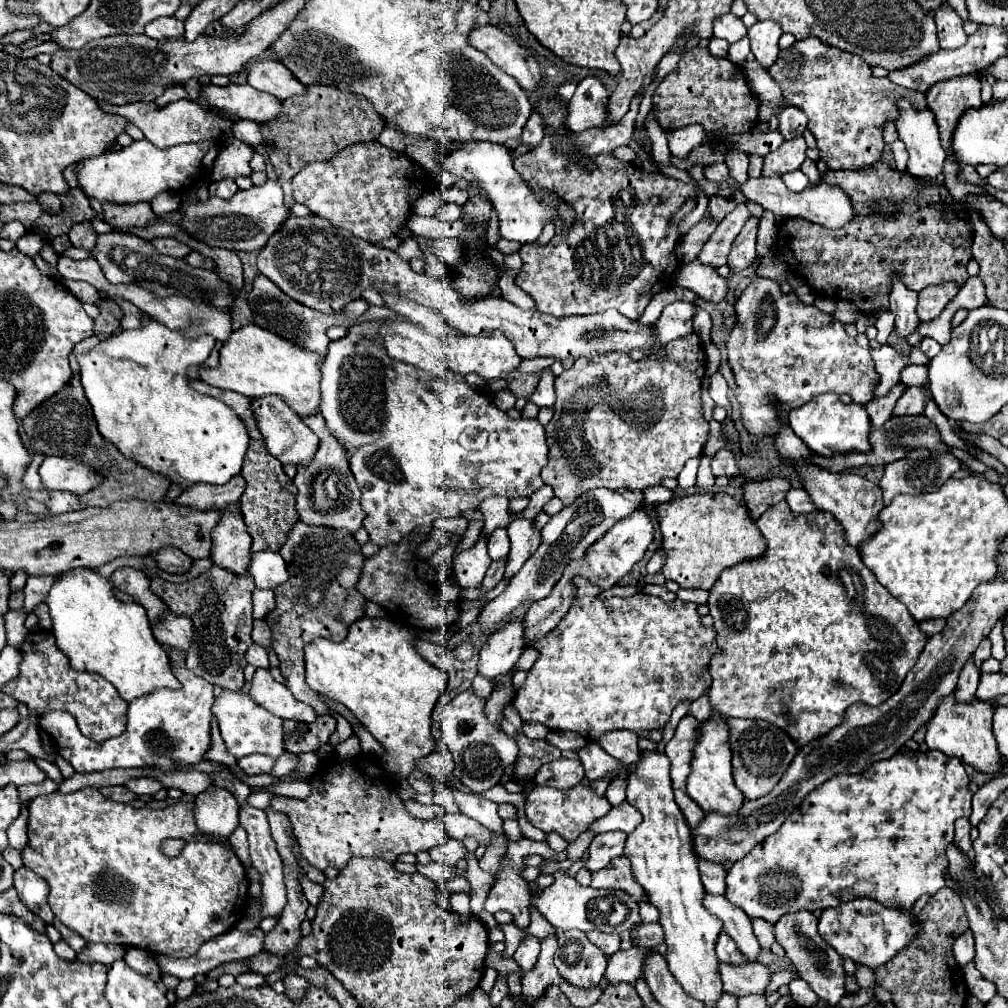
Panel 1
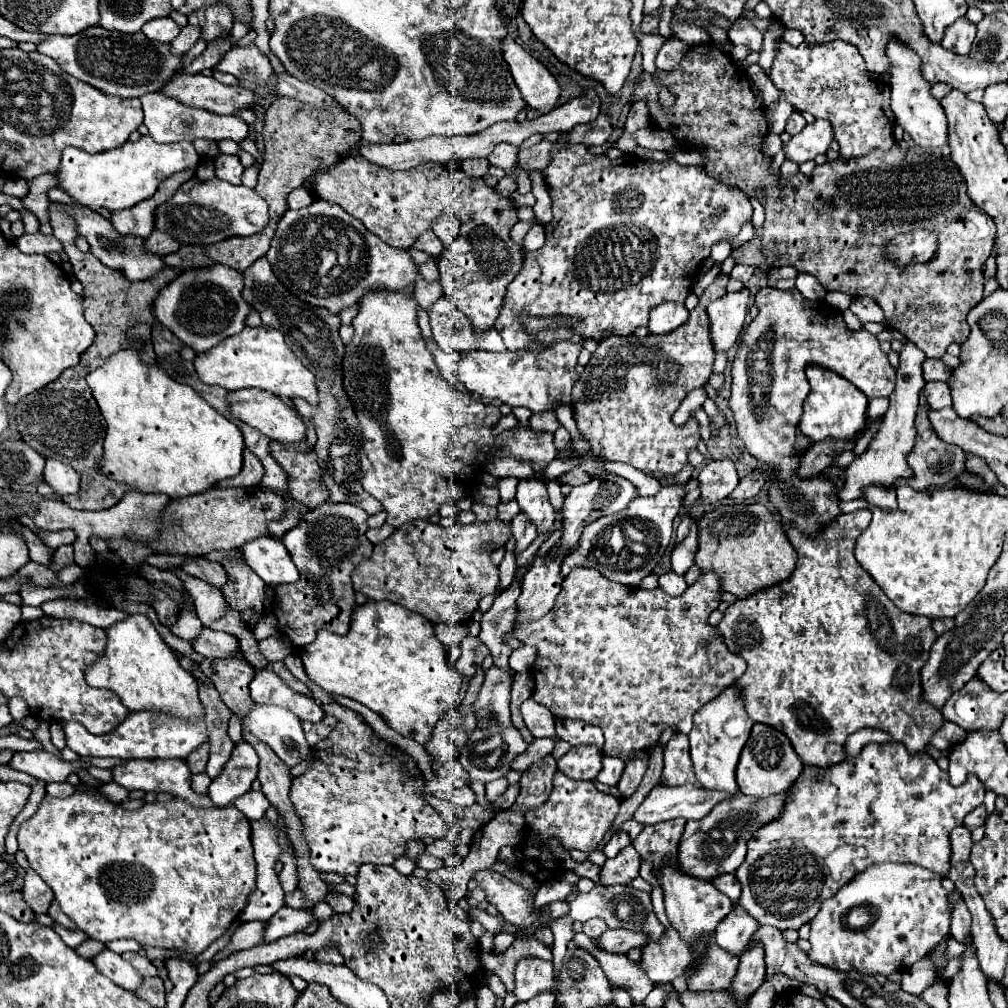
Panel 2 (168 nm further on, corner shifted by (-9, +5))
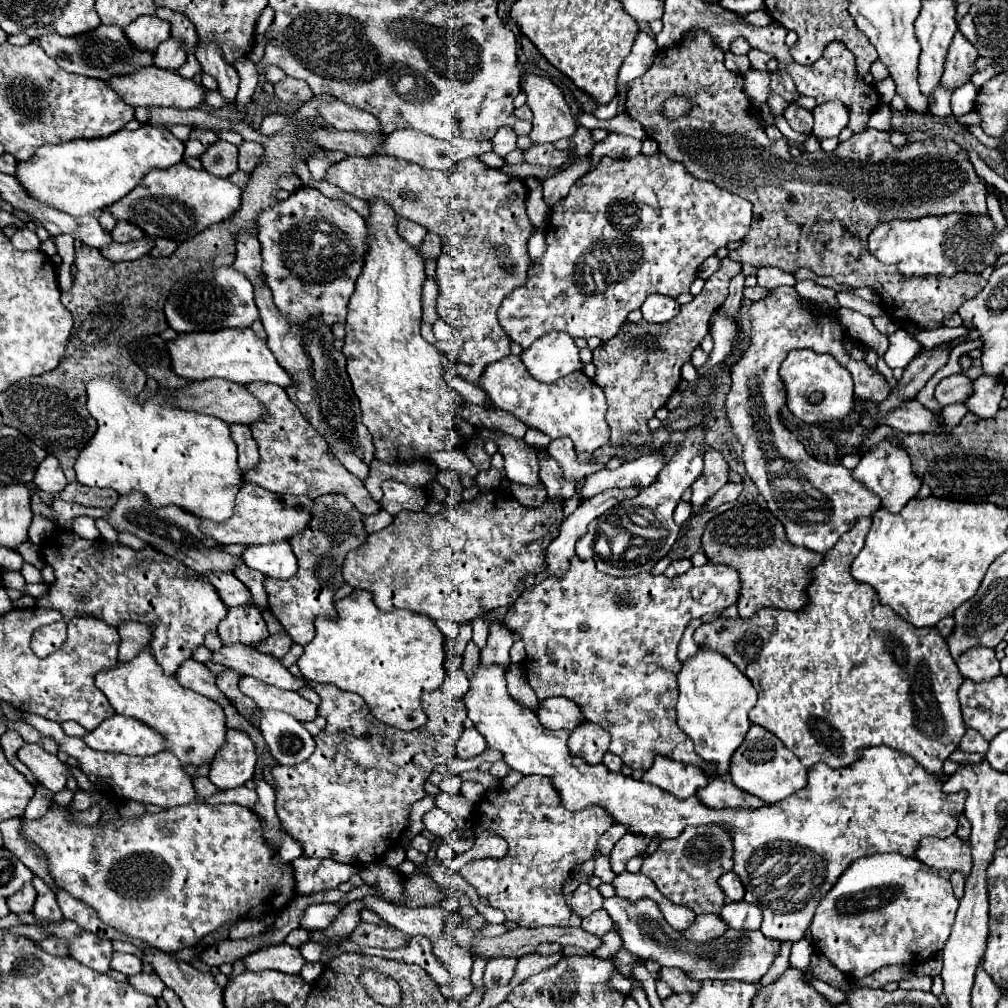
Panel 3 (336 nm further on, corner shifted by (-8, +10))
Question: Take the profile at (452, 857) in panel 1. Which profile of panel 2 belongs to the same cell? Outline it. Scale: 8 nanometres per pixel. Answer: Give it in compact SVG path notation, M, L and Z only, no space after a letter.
M435 839L433 843L427 845L425 851L427 851L429 855L433 855L433 857L445 859L445 857L449 857L449 855L453 853L453 845L451 845L449 841L445 841L445 839Z

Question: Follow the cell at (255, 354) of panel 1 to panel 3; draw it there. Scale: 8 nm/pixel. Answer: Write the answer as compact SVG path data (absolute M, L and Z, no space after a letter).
M226 328L218 332L200 332L200 334L180 334L174 342L168 342L172 354L172 368L176 374L190 380L208 380L224 378L238 384L250 382L272 382L282 388L292 386L290 374L278 364L276 356L268 348L266 340L258 338L250 328Z

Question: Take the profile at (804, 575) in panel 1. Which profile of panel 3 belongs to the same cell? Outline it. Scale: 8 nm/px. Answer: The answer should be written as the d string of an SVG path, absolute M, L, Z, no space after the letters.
M858 518L854 526L840 536L834 548L824 554L822 562L810 570L810 584L806 588L808 602L800 610L760 608L750 618L718 618L712 624L702 624L694 632L694 642L724 654L752 680L758 690L758 702L750 710L752 724L774 732L806 768L816 762L844 768L858 758L858 748L886 744L906 752L928 772L944 778L942 762L956 750L966 732L956 696L964 678L948 652L946 640L936 628L916 628L908 624L880 602L872 586L852 578L850 564L862 550L870 526L872 518Z

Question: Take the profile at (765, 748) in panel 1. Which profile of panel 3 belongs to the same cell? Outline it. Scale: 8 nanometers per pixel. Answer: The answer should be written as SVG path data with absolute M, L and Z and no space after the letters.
M752 724L744 742L740 744L740 750L732 756L730 766L730 778L732 782L742 788L744 792L750 792L758 796L760 800L772 804L788 798L796 790L806 786L806 768L802 762L782 744L780 738L776 738L770 730Z

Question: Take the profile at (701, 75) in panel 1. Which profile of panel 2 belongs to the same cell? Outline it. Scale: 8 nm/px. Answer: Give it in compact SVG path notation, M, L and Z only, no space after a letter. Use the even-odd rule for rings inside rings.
M711 43L689 47L679 69L657 69L655 75L643 71L641 83L633 89L633 103L637 101L647 103L651 123L657 129L669 131L681 145L691 147L707 159L703 169L709 177L741 189L747 197L759 199L759 203L765 207L763 227L753 233L749 243L733 251L735 263L747 263L751 267L759 267L761 271L793 265L799 271L817 277L827 291L841 291L853 297L871 297L883 309L887 323L907 335L913 343L917 343L917 347L921 347L921 351L925 351L927 357L933 359L941 359L951 343L961 345L967 339L969 325L965 317L983 299L981 267L993 249L995 223L969 199L965 179L949 157L913 153L909 149L901 149L901 145L895 145L889 151L871 151L861 159L845 159L839 155L835 161L817 165L809 177L797 173L791 179L781 181L779 171L769 171L773 157L761 155L761 143L769 131L763 113L765 109L753 95L749 75ZM663 85L675 95L675 103L665 111L659 103L659 87ZM829 201L837 207L829 209ZM915 229L939 233L937 257L929 263L903 269L885 261L885 255L881 253L883 243L893 235Z

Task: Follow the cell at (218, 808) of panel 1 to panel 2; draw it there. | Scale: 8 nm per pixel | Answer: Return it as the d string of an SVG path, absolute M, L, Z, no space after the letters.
M239 741L223 771L209 785L209 797L217 807L227 807L233 799L245 795L257 779L259 757L247 741Z

